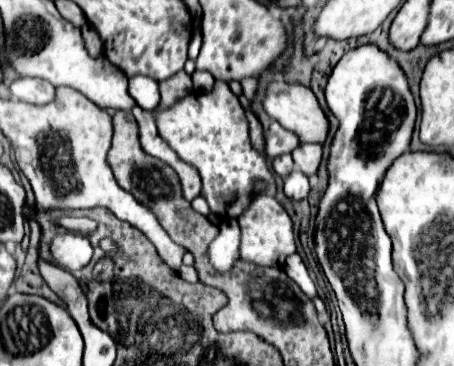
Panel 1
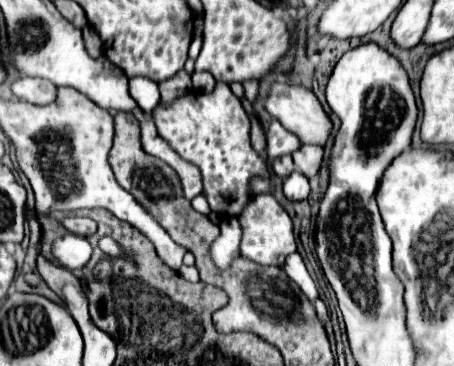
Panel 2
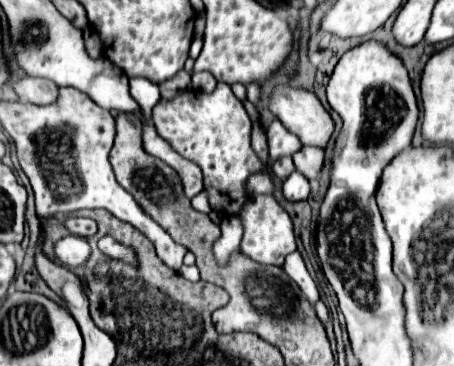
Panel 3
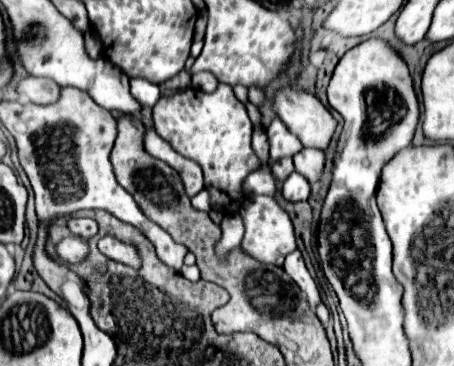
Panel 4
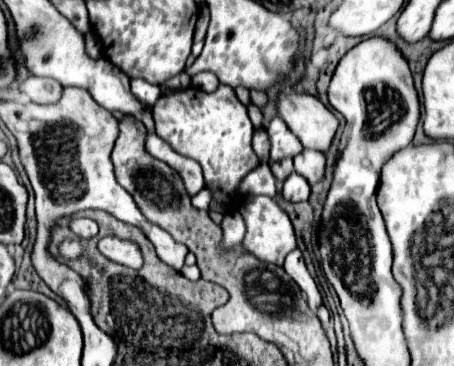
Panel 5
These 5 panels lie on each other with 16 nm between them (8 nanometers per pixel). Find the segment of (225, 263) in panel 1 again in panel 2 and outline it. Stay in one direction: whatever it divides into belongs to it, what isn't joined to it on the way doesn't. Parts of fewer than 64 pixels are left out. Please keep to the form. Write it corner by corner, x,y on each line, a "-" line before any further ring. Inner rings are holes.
222,220
220,224
220,236
210,244
210,258
218,270
228,270
232,266
232,260
238,256
240,246
240,224
236,220

